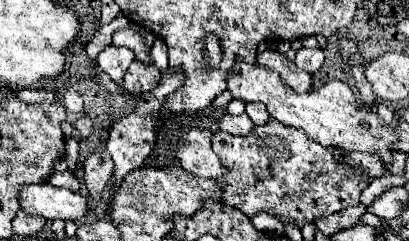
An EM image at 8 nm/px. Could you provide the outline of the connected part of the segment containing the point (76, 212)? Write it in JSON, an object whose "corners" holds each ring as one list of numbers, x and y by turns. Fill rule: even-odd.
{"corners":[[52,184,22,186,18,202,28,216,42,216,46,220,78,220,88,212,86,198,82,194,56,188]]}

